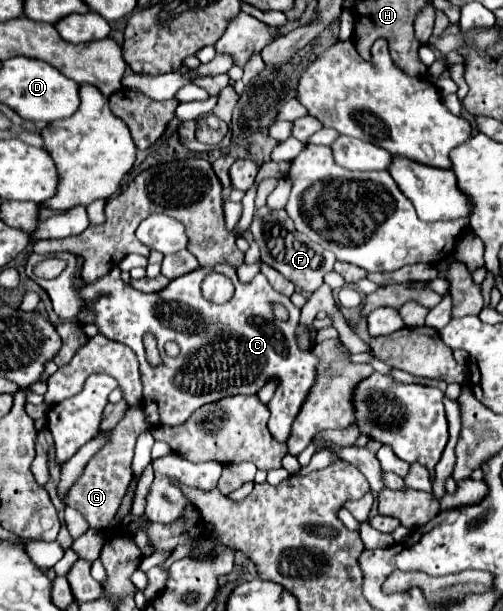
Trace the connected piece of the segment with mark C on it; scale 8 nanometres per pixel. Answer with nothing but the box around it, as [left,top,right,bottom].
[26,252,316,440]

